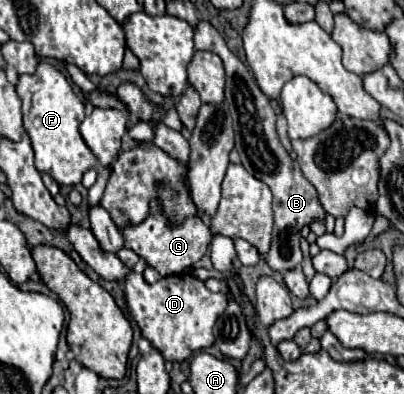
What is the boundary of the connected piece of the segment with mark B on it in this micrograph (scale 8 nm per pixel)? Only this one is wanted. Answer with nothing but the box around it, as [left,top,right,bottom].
[195,20,325,272]

